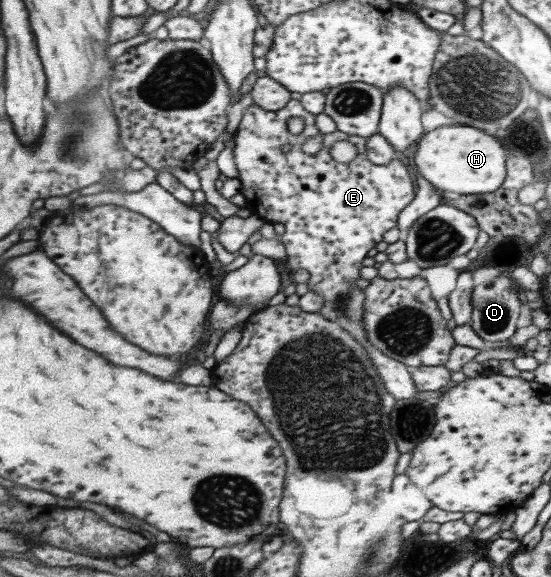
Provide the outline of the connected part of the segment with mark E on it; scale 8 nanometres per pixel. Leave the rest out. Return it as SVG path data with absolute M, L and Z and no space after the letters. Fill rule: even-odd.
M291 99L285 108L278 111L270 111L255 104L245 109L236 137L236 163L237 168L240 169L241 194L246 198L245 207L252 214L263 217L266 222L281 223L285 226L285 233L280 241L286 246L288 264L293 271L304 268L309 272L309 290L323 299L323 306L318 313L325 316L327 320L343 326L353 338L365 345L365 350L376 372L380 375L384 387L396 400L416 398L420 390L413 384L410 369L399 361L385 356L369 344L368 330L365 329L365 304L368 303L368 294L355 285L355 280L361 278L363 260L369 256L369 250L382 241L383 232L395 226L397 214L412 202L413 192L416 192L413 188L413 180L407 172L407 166L399 162L398 155L387 164L371 164L367 156L368 139L362 136L351 136L339 130L322 134L322 147L315 154L303 152L305 140L321 134L317 128L317 122L313 123L313 119L314 114L304 107L301 99ZM291 117L301 117L306 120L307 126L301 134L293 134L289 130L288 122ZM338 140L349 140L358 148L360 153L353 162L345 164L333 158L330 150ZM285 144L292 146L287 152L281 150Z

